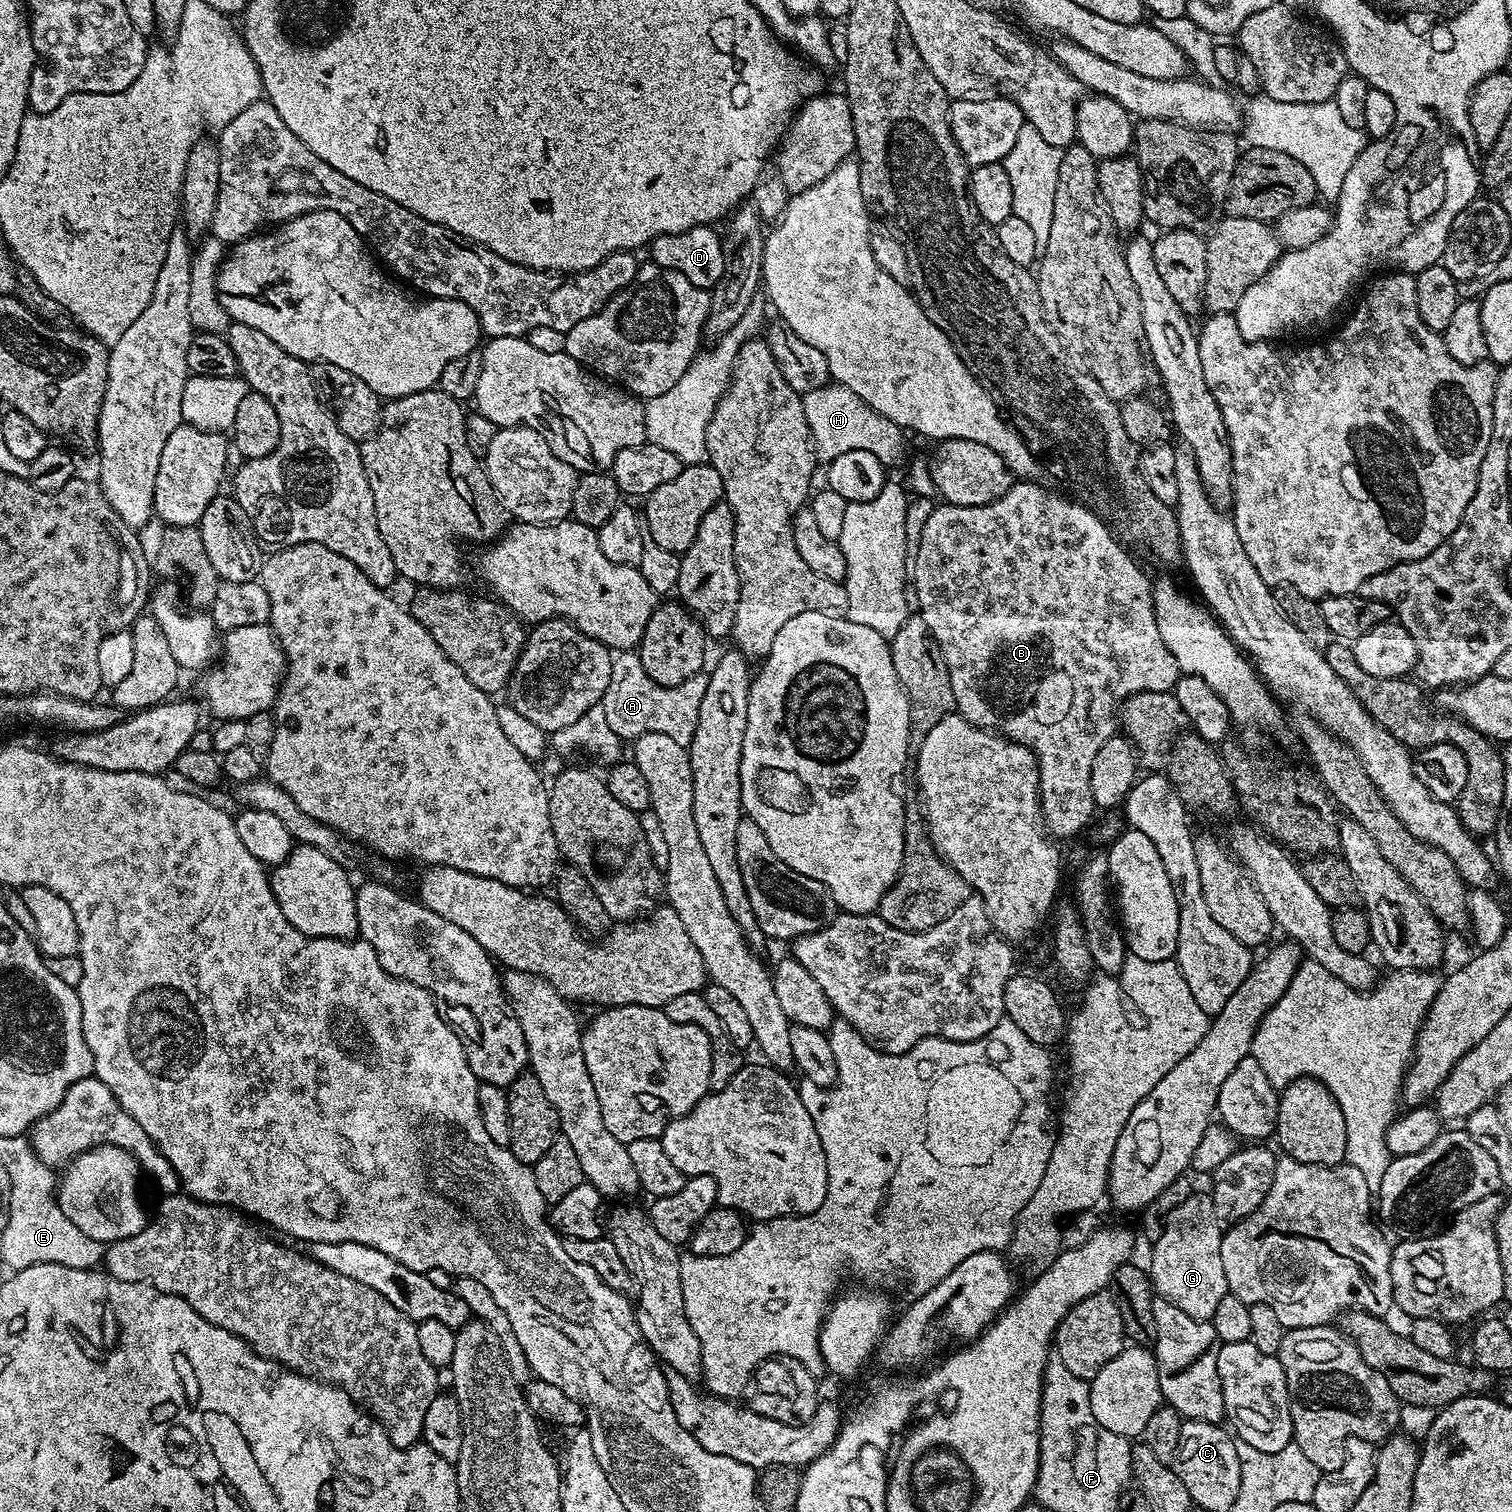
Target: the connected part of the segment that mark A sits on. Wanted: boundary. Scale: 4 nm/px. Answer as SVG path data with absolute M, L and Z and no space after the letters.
M617 651L612 657L610 686L606 690L602 701L606 720L609 722L611 729L614 730L614 734L624 742L635 741L636 737L641 736L643 732L657 732L658 734L666 734L668 737L674 738L674 742L679 744L691 745L694 738L694 730L698 726L698 706L702 706L702 697L706 695L707 685L708 678L704 674L691 676L686 678L686 682L682 682L678 686L670 686L669 688L656 684L650 678L650 674L646 674L640 657L635 651Z

